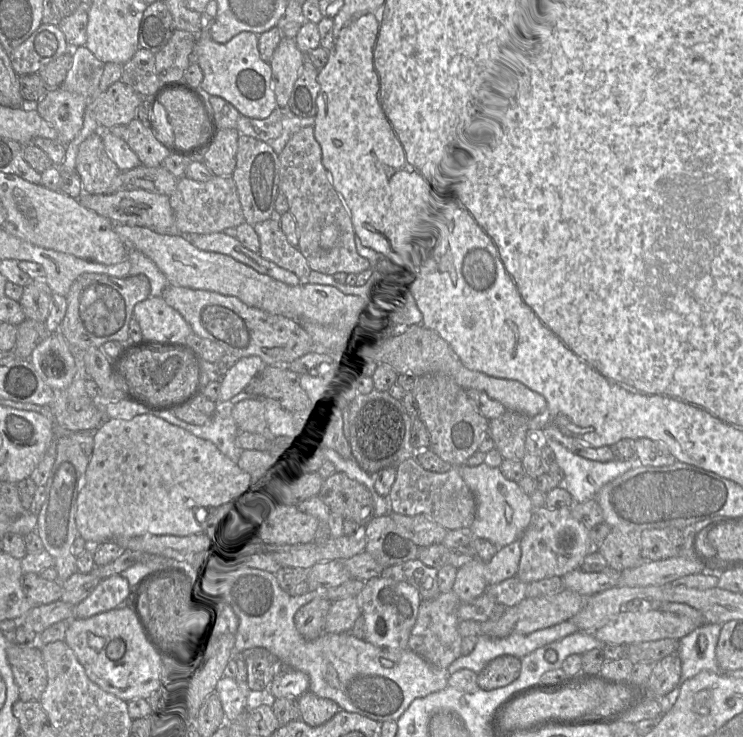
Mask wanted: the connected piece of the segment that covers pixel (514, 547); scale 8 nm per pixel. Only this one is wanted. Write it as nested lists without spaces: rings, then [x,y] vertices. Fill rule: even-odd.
[[[519,540],[514,541],[502,548],[485,566],[485,579],[488,585],[500,583],[517,575],[521,558],[521,547]]]

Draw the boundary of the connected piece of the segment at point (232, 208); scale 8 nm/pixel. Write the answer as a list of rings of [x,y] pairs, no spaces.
[[[183,176],[179,178],[175,191],[169,196],[169,201],[173,210],[176,227],[182,235],[223,232],[225,229],[236,228],[245,222],[236,184],[232,176],[213,176],[205,182],[199,182]]]

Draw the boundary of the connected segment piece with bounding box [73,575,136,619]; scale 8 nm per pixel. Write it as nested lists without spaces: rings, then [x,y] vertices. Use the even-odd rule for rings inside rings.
[[[121,575],[102,579],[93,592],[75,606],[73,618],[89,618],[128,604],[135,593],[135,584],[130,586],[128,580]]]

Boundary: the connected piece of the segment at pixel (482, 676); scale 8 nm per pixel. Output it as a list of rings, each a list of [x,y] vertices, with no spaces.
[[[501,655],[489,663],[477,674],[477,683],[485,691],[502,688],[514,682],[520,675],[522,660],[513,655]]]

